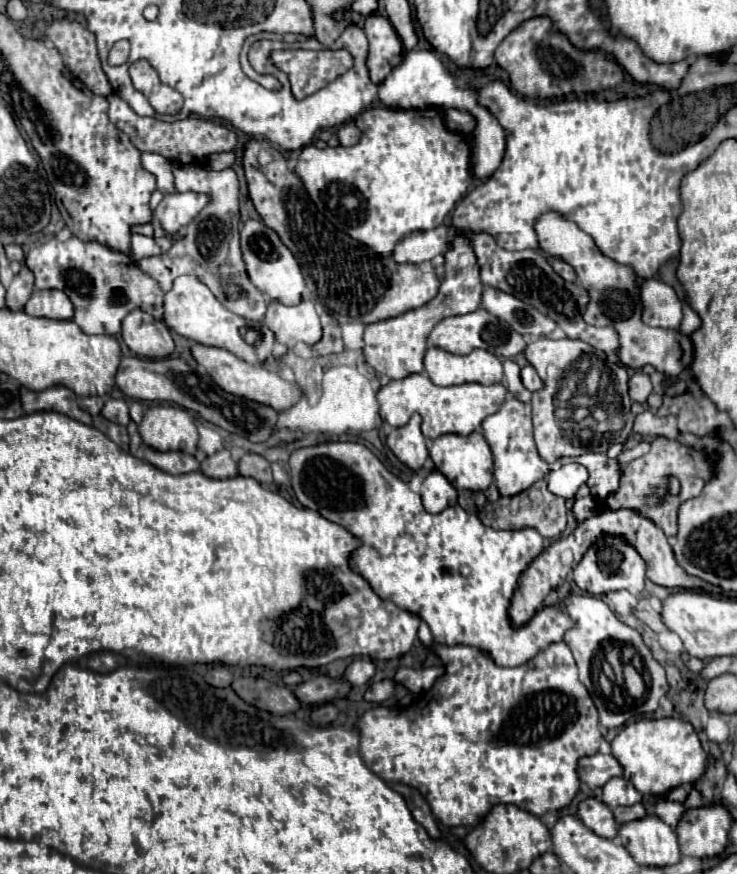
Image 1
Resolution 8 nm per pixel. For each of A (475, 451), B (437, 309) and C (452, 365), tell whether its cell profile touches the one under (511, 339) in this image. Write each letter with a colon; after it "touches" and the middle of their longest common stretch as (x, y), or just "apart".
A: apart
B: touches (445, 318)
C: touches (468, 353)

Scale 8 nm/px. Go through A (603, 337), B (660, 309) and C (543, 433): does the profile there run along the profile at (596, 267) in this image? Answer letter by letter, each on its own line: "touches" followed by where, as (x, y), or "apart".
A: touches (598, 326)
B: touches (641, 312)
C: touches (623, 365)

